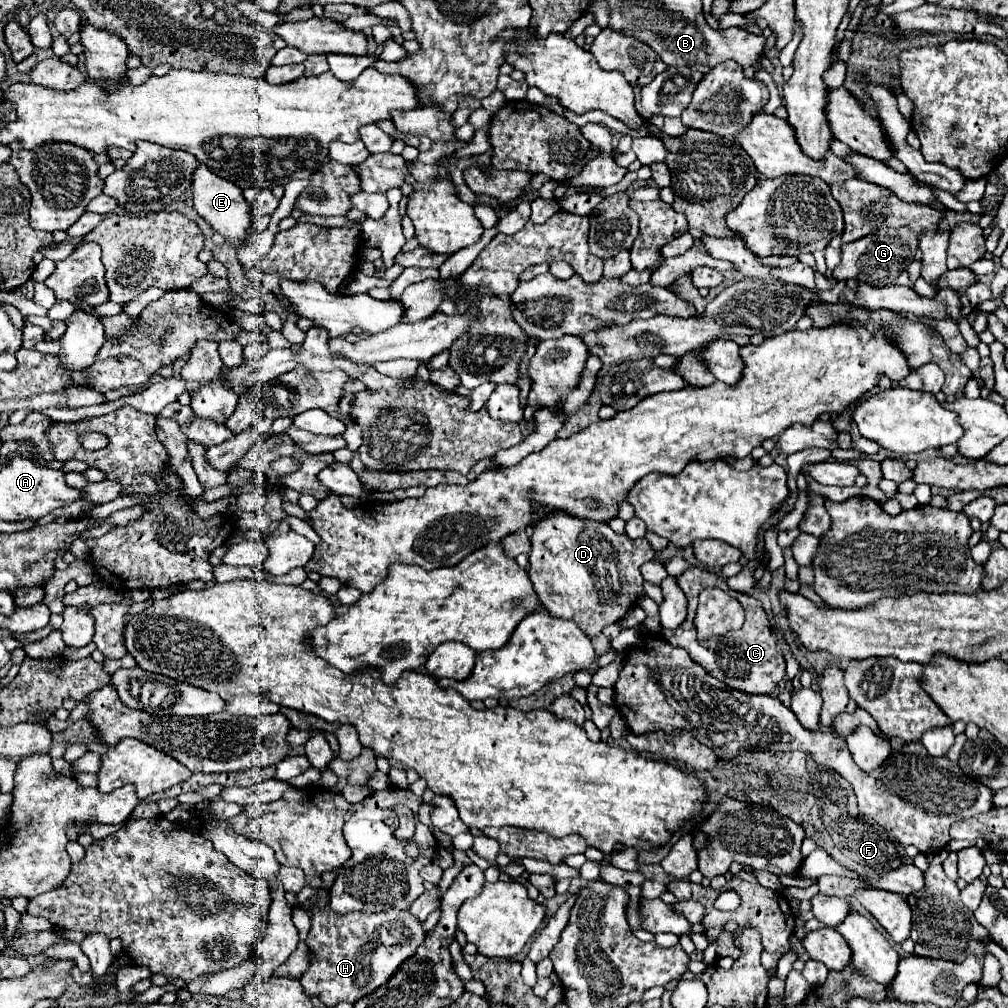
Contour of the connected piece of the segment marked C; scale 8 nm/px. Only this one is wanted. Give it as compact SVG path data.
M741 592L733 594L745 610L745 624L739 632L727 632L723 634L723 638L709 638L709 640L697 640L697 644L701 644L707 650L713 650L719 658L715 668L709 672L711 676L715 676L717 680L721 680L723 684L737 688L741 692L751 692L751 694L769 694L771 690L777 688L777 684L783 680L785 676L785 656L779 650L771 628L769 628L769 618L765 614L765 610L761 608L761 602L745 596Z

